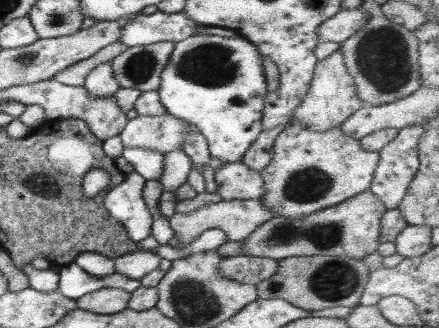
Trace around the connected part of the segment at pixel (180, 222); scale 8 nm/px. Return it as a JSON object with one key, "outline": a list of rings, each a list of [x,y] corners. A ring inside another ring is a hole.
{"outline":[[[232,199],[222,200],[217,203],[205,203],[205,205],[197,208],[193,212],[187,214],[175,213],[170,219],[169,224],[174,230],[177,237],[177,245],[180,249],[189,247],[203,232],[209,229],[218,228],[226,233],[229,241],[242,241],[249,237],[259,225],[273,219],[277,216],[275,212],[271,212],[265,203],[261,203],[260,199]]]}

